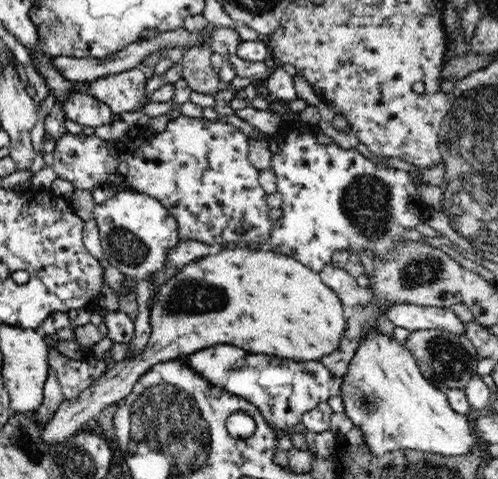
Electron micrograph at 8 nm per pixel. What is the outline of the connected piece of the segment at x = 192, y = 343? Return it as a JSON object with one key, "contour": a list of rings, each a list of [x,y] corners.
{"contour":[[[246,246],[226,248],[217,254],[200,258],[178,268],[176,277],[163,286],[155,288],[154,304],[150,312],[150,340],[140,354],[117,362],[108,369],[74,400],[64,400],[58,406],[55,416],[42,427],[41,437],[45,443],[54,446],[62,444],[86,428],[90,419],[97,419],[100,411],[110,404],[126,398],[134,384],[154,364],[180,359],[204,348],[217,344],[231,344],[249,353],[289,358],[294,361],[317,360],[330,356],[342,340],[346,330],[344,303],[336,292],[322,283],[319,273],[288,255],[278,254],[269,249],[248,249]]]}

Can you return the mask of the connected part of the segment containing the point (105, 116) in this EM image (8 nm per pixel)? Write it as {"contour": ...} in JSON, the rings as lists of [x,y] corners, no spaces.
{"contour":[[[76,92],[62,100],[62,111],[68,120],[90,128],[110,124],[117,118],[113,110],[92,94]]]}

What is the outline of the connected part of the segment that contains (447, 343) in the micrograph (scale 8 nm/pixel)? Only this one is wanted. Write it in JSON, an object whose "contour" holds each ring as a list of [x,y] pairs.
{"contour":[[[420,329],[411,332],[404,345],[415,358],[420,372],[441,391],[463,389],[476,371],[479,361],[477,350],[466,335],[442,329]]]}

